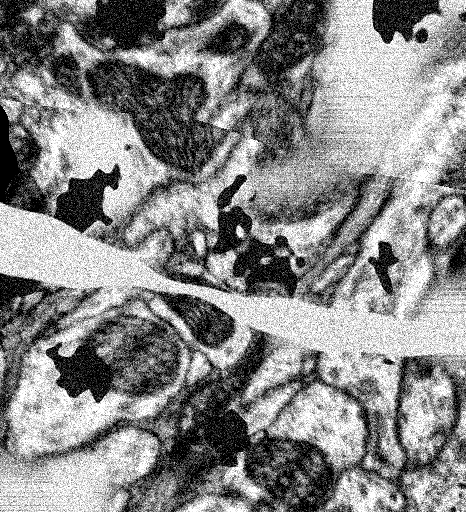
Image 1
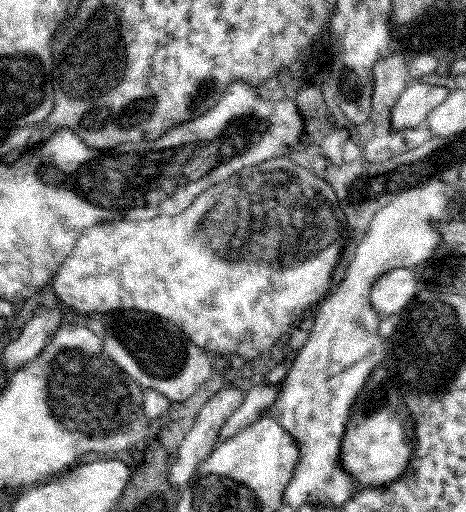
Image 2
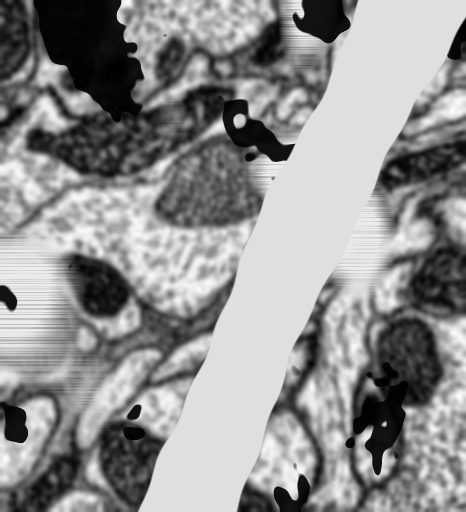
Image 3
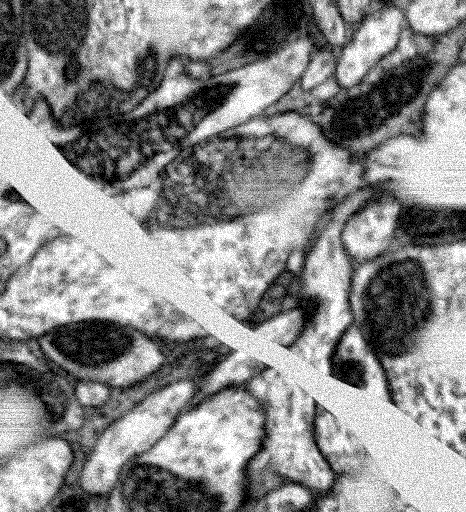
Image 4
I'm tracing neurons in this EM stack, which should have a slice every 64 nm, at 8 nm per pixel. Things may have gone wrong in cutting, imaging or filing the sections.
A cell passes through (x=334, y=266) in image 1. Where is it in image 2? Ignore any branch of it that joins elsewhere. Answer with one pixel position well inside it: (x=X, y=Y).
(x=297, y=340)

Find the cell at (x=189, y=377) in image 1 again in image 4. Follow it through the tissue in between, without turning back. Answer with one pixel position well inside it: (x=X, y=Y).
(x=92, y=394)

